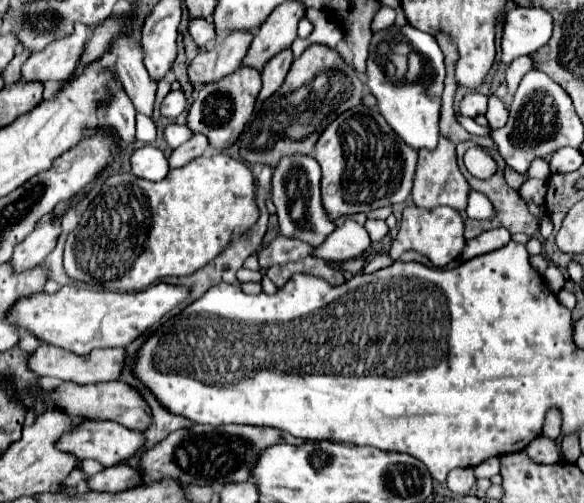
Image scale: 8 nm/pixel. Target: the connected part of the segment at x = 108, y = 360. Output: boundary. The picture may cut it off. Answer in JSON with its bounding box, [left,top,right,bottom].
[29,344,127,384]

